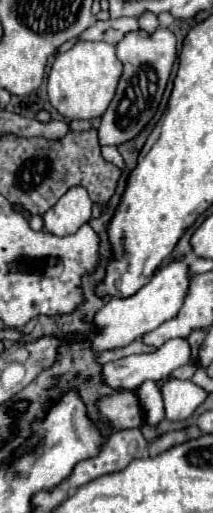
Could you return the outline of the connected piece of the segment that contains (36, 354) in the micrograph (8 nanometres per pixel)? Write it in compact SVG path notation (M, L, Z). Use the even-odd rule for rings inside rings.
M41 337L35 343L27 343L25 349L29 351L29 359L25 359L23 369L25 369L25 385L31 383L41 369L47 369L53 365L57 357L57 347L59 341L55 337Z

